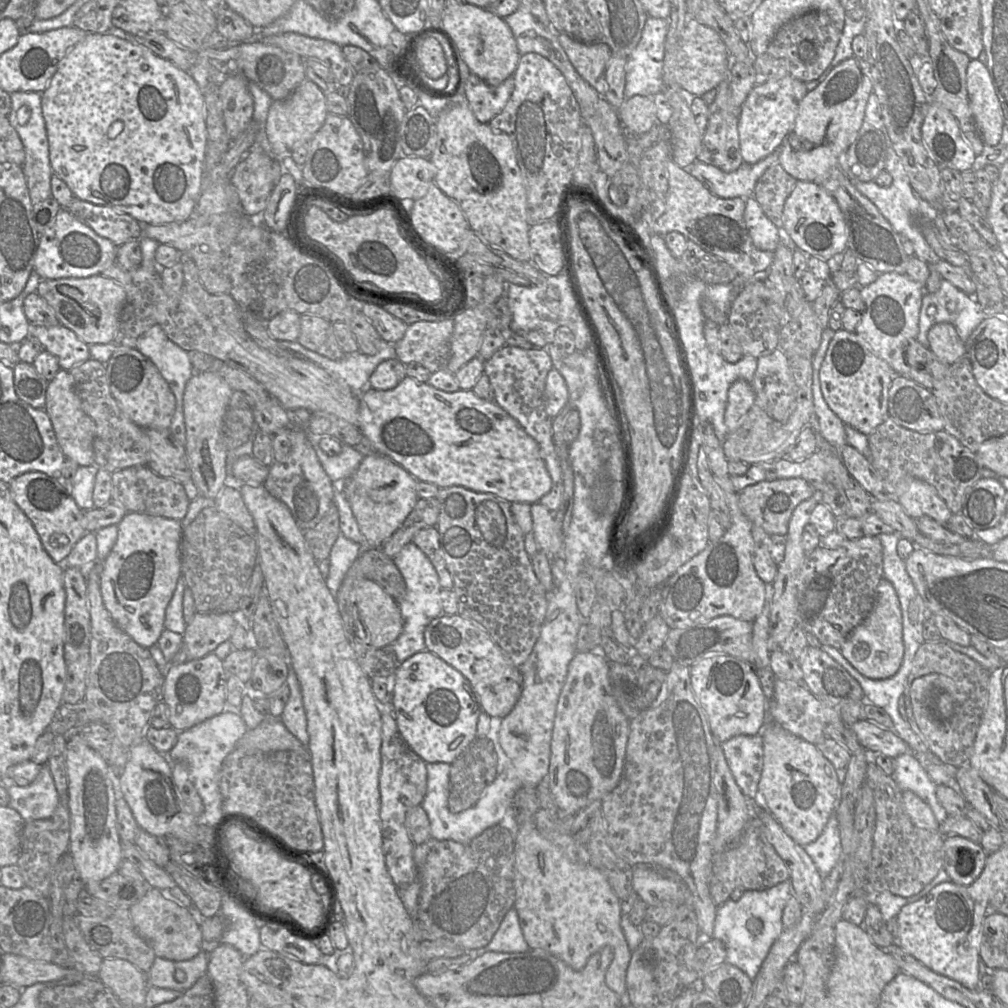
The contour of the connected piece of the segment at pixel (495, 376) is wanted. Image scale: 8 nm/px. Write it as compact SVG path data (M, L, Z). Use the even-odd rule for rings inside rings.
M504 346L484 362L484 375L488 377L493 389L493 401L507 412L539 446L553 487L538 503L550 511L563 511L562 472L553 442L552 419L547 415L544 407L546 377L552 368L552 360L544 349L525 350Z

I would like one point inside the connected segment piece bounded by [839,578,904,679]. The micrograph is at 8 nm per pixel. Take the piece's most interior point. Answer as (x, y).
(875, 648)

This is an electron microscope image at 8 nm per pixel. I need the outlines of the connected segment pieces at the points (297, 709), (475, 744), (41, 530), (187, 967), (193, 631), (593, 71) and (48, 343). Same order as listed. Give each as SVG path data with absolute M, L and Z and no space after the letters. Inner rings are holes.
M290 666L286 684L289 687L289 699L280 716L285 727L305 746L309 742L309 734L307 731L307 718L303 705L300 683L297 679L295 671Z
M475 738L450 764L448 808L452 813L472 807L497 777L498 755L492 740Z
M32 471L12 479L8 487L14 502L32 522L44 549L55 562L64 560L86 533L95 533L87 532L82 527L84 511L57 479L43 472Z
M202 950L187 961L171 961L156 957L146 973L149 986L184 992L207 975L208 953Z
M227 612L195 613L183 636L188 660L211 654L223 642L229 641L238 624Z
M559 32L557 38L578 74L600 95L604 95L607 91L606 63L612 54L610 47L603 42L585 43L563 32Z
M31 323L28 338L37 339L43 350L54 355L58 359L61 369L66 371L91 359L89 345L61 324L40 326Z

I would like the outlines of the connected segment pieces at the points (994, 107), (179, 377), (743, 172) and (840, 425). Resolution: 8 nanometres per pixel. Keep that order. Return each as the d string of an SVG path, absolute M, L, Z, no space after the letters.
M979 59L970 60L966 84L972 114L984 143L997 145L1004 127L1003 109L989 70Z
M154 325L149 328L136 342L135 349L149 358L157 367L162 377L168 383L170 389L176 398L176 410L169 427L169 431L179 444L185 447L186 427L183 410L183 396L185 387L190 378L195 374L194 368L190 361L188 351L179 347L170 340L160 325Z
M781 147L754 164L744 162L733 172L725 172L701 161L695 161L684 169L717 197L748 198L753 195L755 185L764 172L778 163L780 154Z
M828 327L823 330L820 346L812 357L811 388L815 416L813 421L813 429L817 431L823 438L825 438L830 444L841 449L848 444L845 424L831 410L824 400L819 380L819 370L834 334L835 331Z

